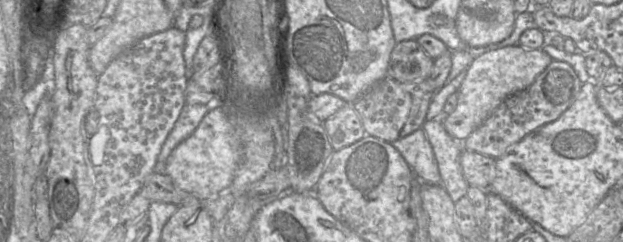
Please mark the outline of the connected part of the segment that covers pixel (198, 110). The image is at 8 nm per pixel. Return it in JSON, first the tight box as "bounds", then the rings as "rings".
{"bounds":[153,104,208,174],"rings":[[[203,104],[184,105],[173,129],[162,145],[153,172],[165,174],[166,160],[171,152],[195,131],[208,112],[208,107]]]}

